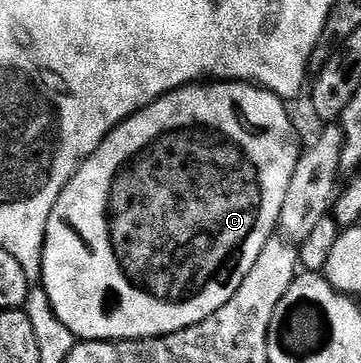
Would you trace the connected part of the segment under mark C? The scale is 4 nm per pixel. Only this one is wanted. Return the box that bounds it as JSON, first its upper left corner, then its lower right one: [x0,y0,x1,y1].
[40,82,302,341]

